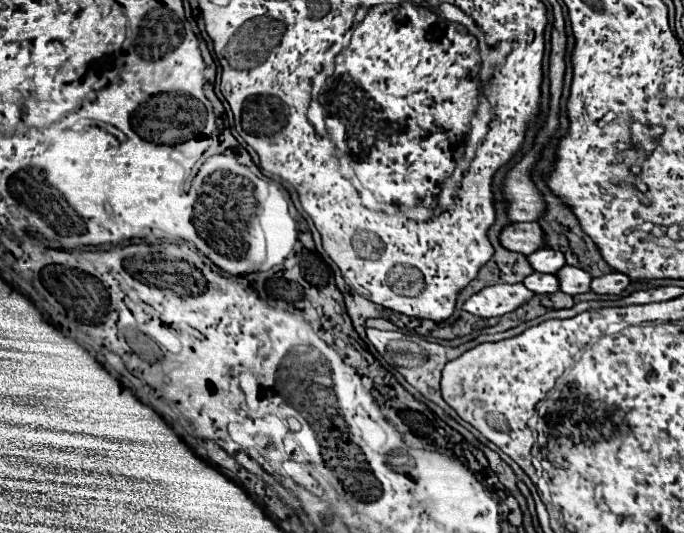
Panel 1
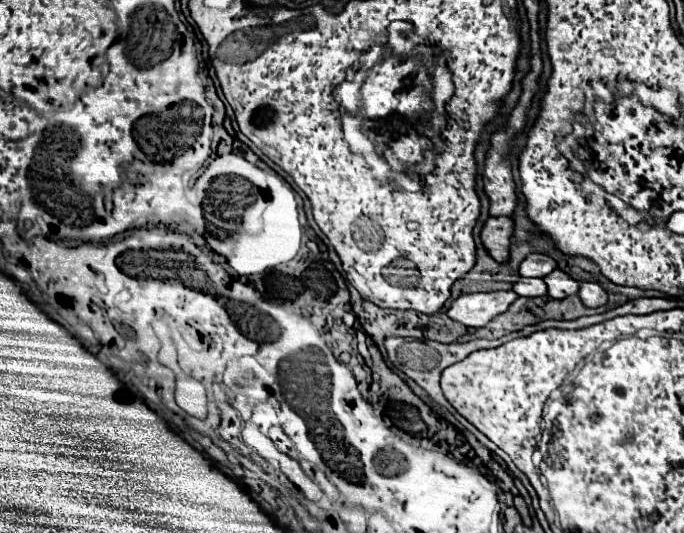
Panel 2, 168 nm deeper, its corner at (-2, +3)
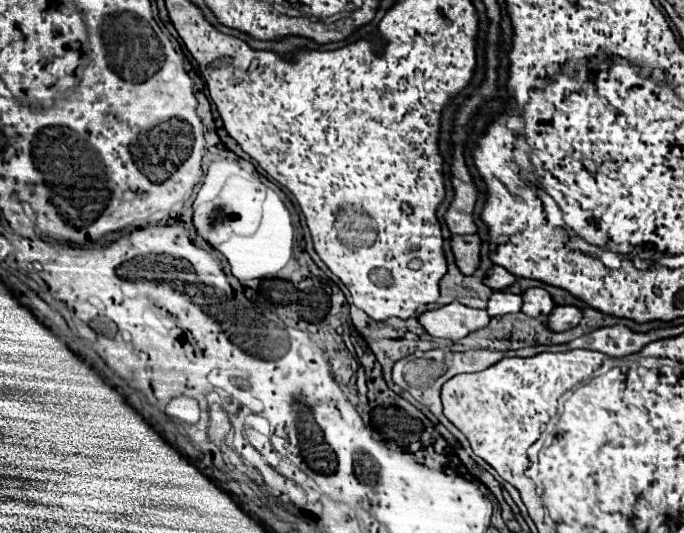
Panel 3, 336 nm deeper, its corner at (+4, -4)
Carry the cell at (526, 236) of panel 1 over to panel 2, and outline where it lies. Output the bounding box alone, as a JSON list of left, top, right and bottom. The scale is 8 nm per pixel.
[480,216,512,262]

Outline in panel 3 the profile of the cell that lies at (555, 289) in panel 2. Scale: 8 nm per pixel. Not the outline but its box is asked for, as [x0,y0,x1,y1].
[522,287,556,317]

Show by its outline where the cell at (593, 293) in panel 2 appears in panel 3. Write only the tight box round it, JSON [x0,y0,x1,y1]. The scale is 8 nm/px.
[548,305,582,331]

